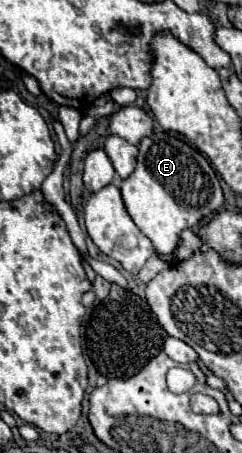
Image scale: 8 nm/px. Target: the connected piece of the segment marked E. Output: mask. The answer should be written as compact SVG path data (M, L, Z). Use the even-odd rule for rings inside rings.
M164 132L154 134L144 138L138 150L136 170L120 186L122 198L130 218L152 240L156 252L172 254L178 248L182 230L196 228L204 218L222 208L222 188L210 162L174 136Z

